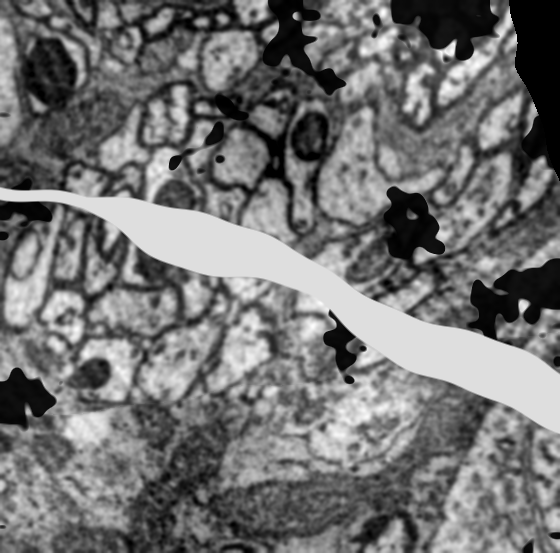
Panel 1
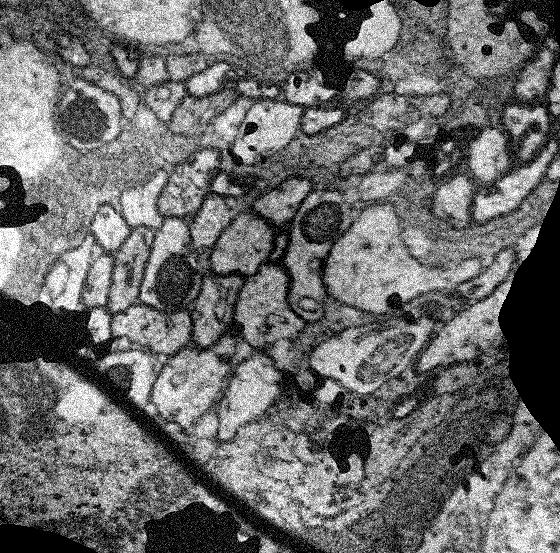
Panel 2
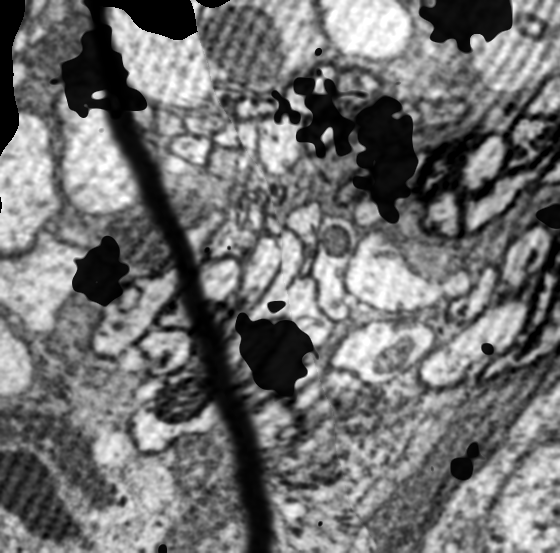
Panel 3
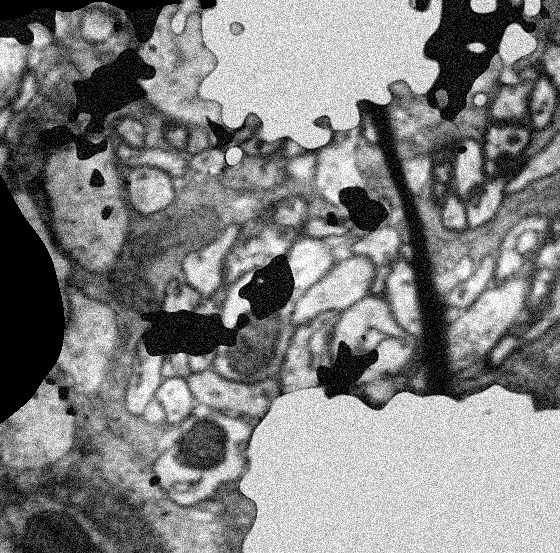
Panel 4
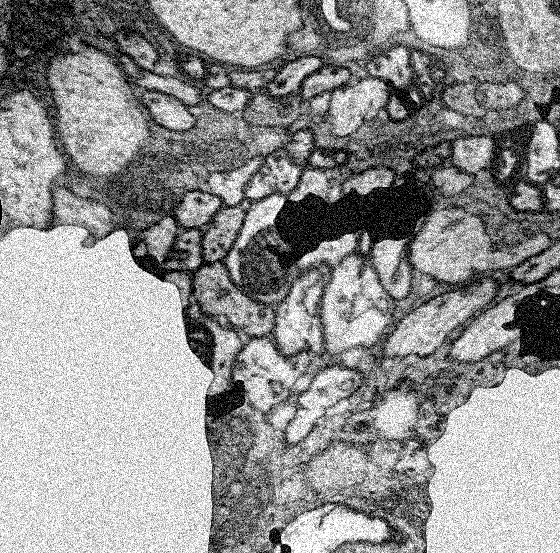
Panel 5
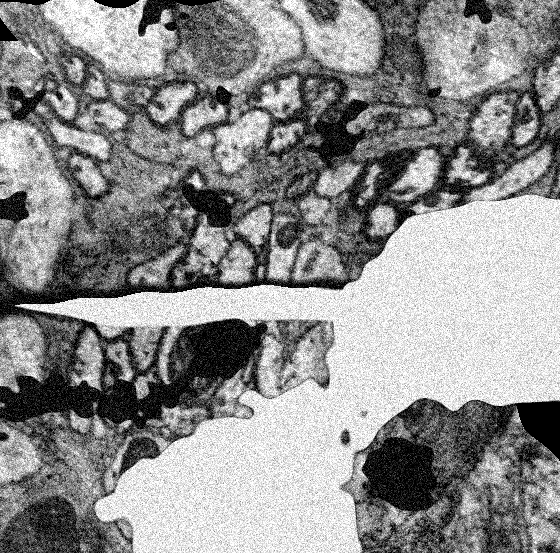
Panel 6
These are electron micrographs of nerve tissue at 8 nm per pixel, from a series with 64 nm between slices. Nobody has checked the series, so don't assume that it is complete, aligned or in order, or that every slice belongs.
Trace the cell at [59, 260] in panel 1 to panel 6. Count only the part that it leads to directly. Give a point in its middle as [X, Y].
[120, 371]

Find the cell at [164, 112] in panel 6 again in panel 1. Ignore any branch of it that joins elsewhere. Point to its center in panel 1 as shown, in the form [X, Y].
[166, 17]

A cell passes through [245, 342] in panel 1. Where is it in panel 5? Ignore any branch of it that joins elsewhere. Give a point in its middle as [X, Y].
[325, 392]

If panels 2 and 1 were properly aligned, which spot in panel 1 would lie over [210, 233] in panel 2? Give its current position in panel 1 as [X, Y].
[205, 155]

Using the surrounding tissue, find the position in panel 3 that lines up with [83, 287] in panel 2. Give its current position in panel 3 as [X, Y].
[164, 306]

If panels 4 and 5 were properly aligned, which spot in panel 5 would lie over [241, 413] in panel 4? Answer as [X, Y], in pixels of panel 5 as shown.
[237, 322]

